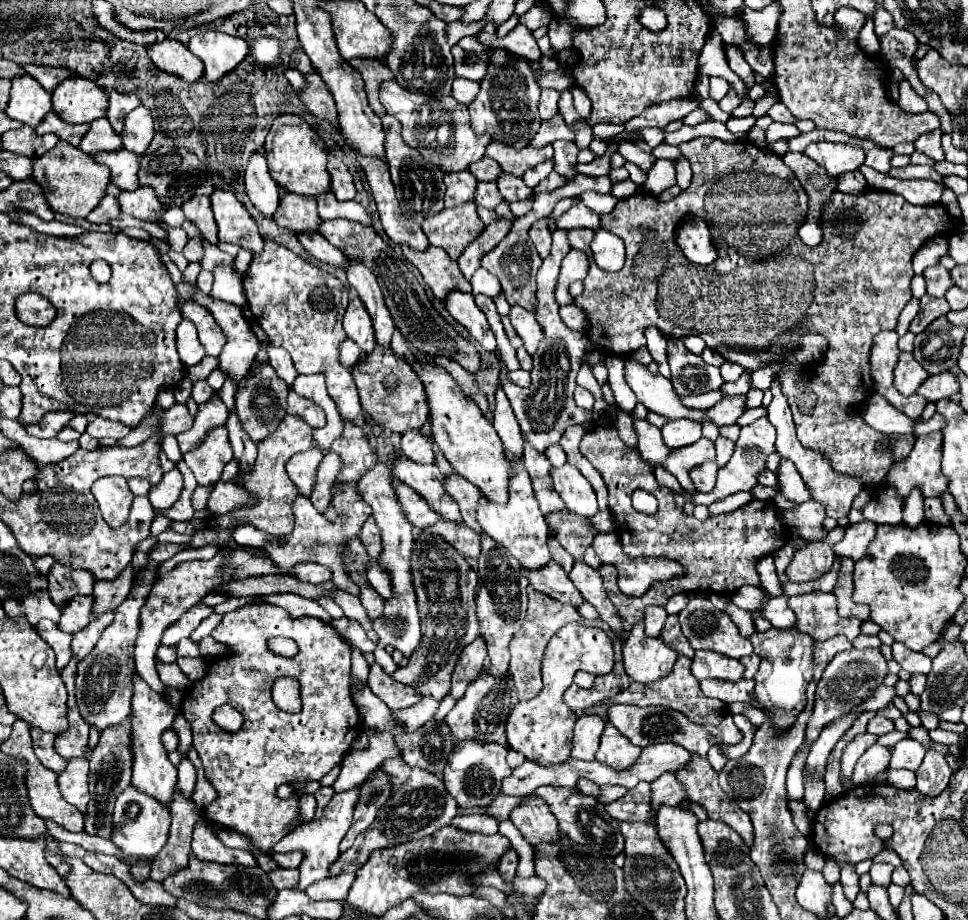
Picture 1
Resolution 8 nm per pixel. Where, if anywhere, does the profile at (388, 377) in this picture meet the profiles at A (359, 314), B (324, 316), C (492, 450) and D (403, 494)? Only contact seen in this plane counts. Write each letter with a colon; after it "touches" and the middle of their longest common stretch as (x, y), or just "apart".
A: touches (370, 352)
B: touches (357, 392)
C: touches (424, 389)
D: apart

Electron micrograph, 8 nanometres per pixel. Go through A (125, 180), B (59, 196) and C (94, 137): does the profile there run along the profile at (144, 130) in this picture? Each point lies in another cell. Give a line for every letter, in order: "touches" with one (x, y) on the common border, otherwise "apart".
A: touches (130, 151)
B: apart
C: touches (121, 140)

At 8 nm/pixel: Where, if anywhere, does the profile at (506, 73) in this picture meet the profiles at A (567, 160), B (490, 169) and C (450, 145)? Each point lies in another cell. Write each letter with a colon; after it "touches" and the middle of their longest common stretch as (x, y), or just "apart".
A: apart
B: apart
C: touches (473, 129)

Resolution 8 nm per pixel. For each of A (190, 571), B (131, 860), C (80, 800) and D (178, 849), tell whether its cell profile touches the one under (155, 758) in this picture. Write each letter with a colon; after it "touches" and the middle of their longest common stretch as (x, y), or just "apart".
A: touches (149, 685)
B: touches (150, 796)
C: apart
D: touches (172, 798)

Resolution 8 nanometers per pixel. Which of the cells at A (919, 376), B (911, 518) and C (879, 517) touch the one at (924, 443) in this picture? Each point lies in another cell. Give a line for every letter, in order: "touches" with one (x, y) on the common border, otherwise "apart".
A: apart
B: touches (916, 488)
C: touches (894, 488)

